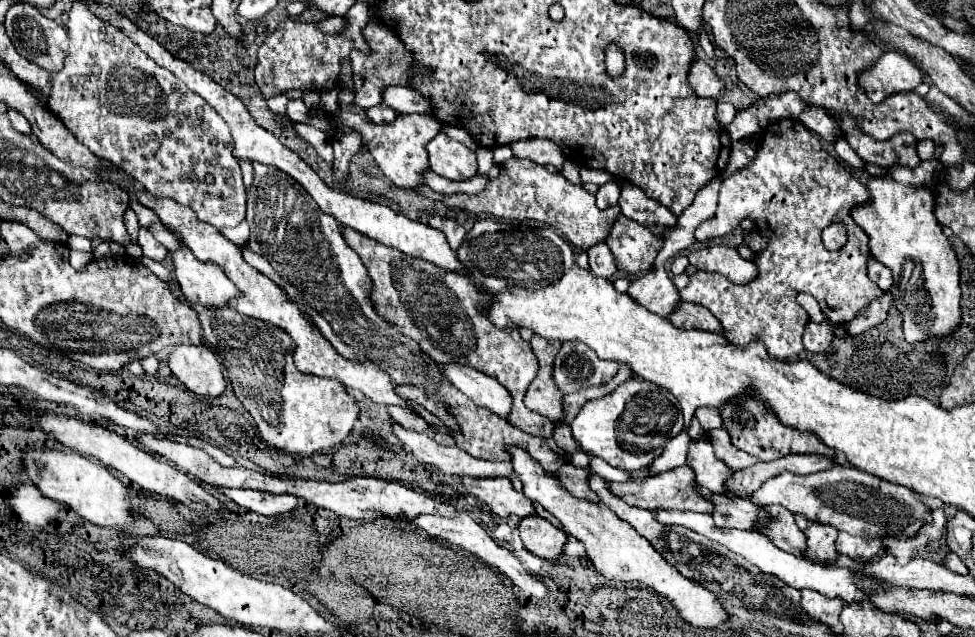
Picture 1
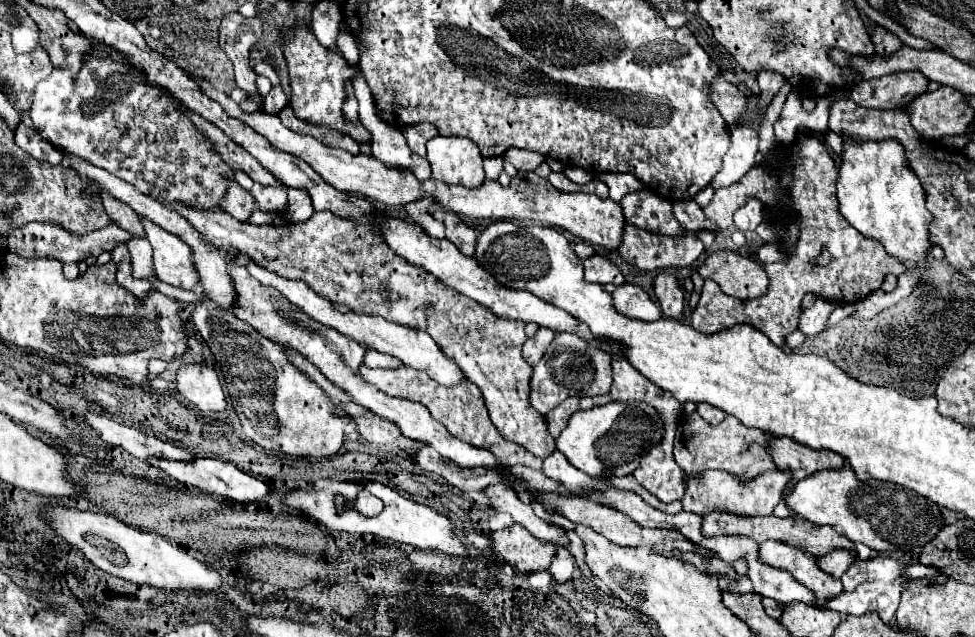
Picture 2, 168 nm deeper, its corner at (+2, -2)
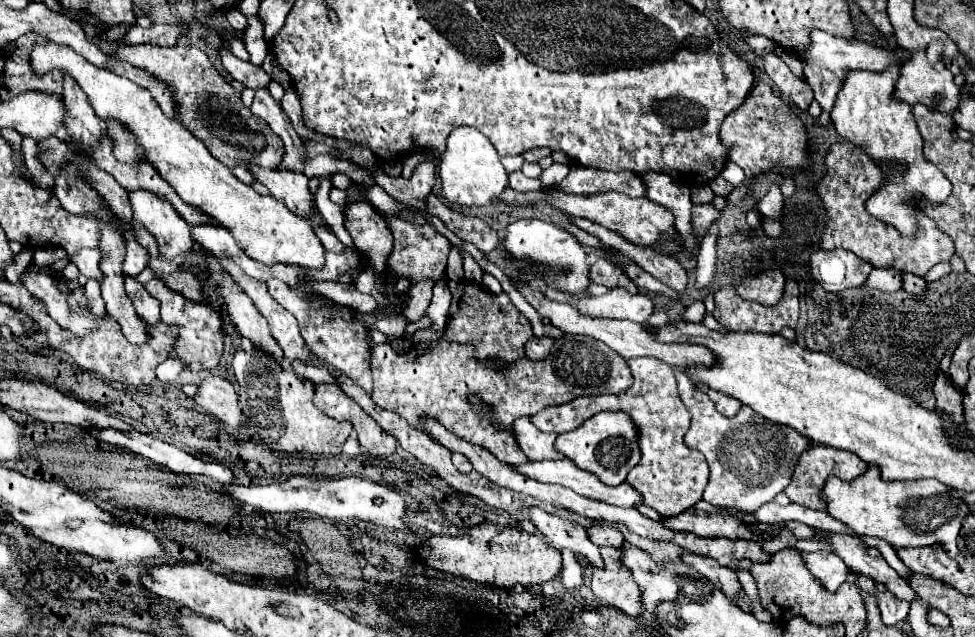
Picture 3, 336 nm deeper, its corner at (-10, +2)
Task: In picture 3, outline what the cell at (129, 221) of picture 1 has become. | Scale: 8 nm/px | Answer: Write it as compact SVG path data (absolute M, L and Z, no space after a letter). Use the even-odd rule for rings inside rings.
M125 277L125 289L127 289L127 295L131 297L139 317L143 317L147 323L157 323L161 317L159 317L159 301L155 301L155 297L151 297L143 285L139 281L135 281L133 277Z

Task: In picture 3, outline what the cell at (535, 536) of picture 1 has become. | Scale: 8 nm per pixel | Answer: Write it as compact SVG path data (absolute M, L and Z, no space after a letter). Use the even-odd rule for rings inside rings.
M483 523L469 529L467 535L437 535L419 549L427 565L453 571L459 577L491 583L497 587L511 587L515 583L545 583L561 571L561 553L545 543L543 535L533 535L517 527L501 527Z

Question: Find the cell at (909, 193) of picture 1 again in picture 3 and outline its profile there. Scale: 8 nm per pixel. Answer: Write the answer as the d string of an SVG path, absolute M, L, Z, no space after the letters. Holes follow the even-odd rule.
M891 65L881 73L873 71L849 73L837 95L835 107L831 111L831 121L845 141L865 151L867 157L885 173L883 183L865 203L869 215L873 215L883 223L893 225L905 237L915 237L919 233L917 221L917 215L921 213L919 199L943 203L951 193L951 183L933 163L925 159L923 139L911 115L911 105L893 99L897 77L899 77L897 65Z

